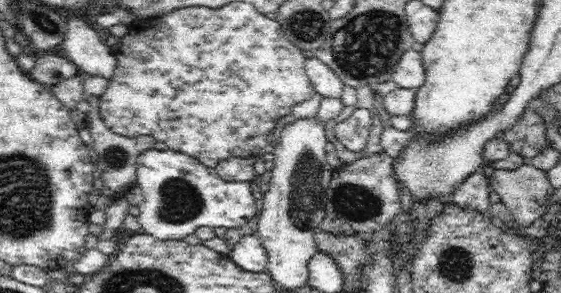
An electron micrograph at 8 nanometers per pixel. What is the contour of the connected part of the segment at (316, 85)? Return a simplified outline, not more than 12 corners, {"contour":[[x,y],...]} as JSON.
{"contour":[[316,57],[304,68],[315,93],[340,98],[343,82]]}

